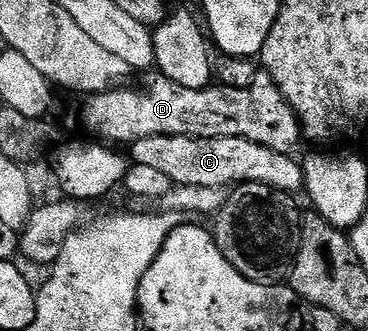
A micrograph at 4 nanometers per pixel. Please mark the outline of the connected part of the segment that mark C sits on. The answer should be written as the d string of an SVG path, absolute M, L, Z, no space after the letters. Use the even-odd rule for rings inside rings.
M144 136L133 141L134 164L140 166L153 166L161 170L171 185L174 186L212 186L213 188L229 189L240 184L267 184L281 192L298 194L303 191L306 176L302 172L302 164L294 161L293 155L276 150L268 150L268 146L260 146L244 138L231 136L217 136L216 138L200 138L199 136Z

